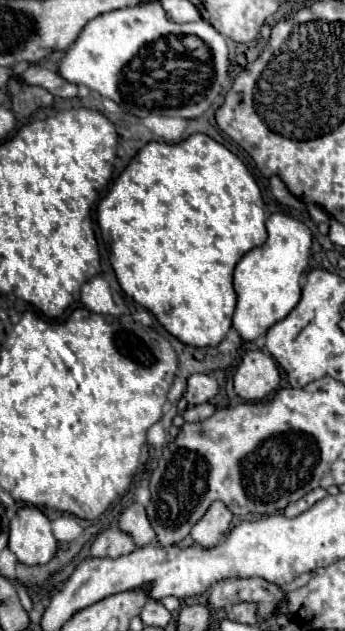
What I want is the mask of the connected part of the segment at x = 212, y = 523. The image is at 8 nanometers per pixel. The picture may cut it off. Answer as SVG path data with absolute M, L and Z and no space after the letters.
M213 502L213 506L209 506L209 510L203 514L201 522L197 522L191 530L195 544L199 544L203 548L215 546L221 540L221 536L225 534L225 530L229 528L231 518L233 518L233 514L229 512L229 508L223 502Z

